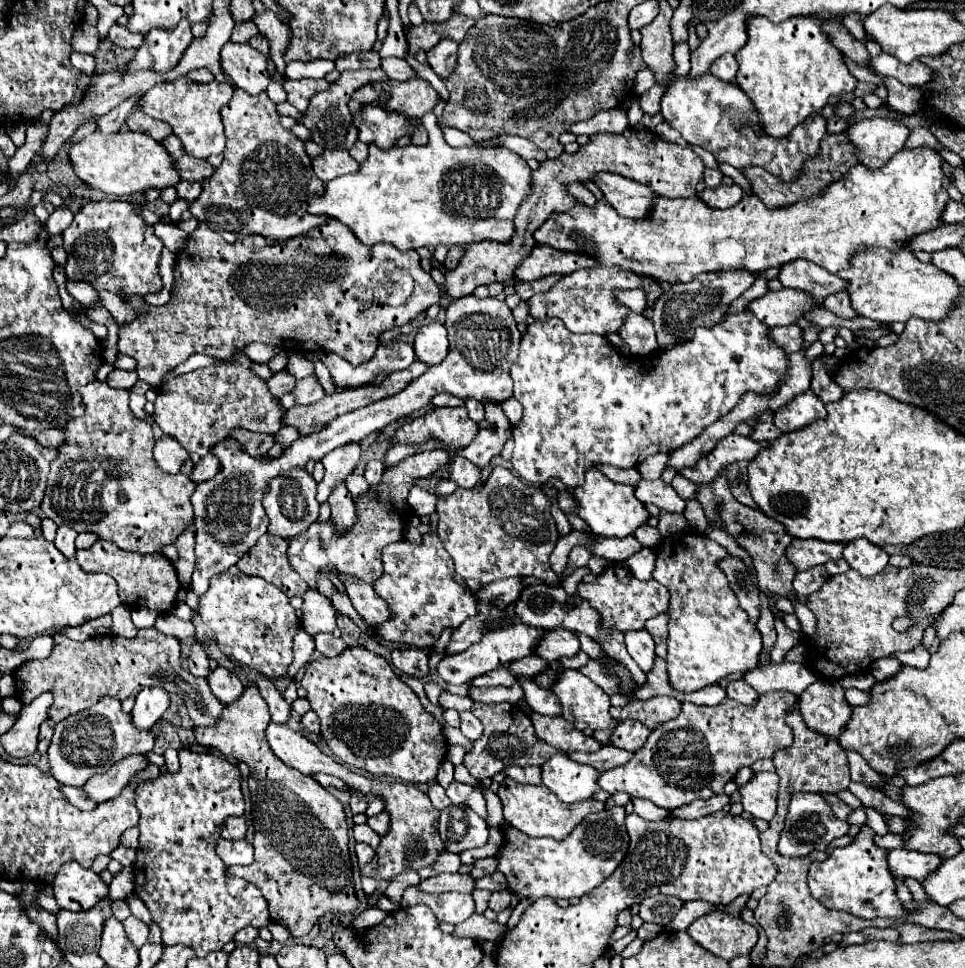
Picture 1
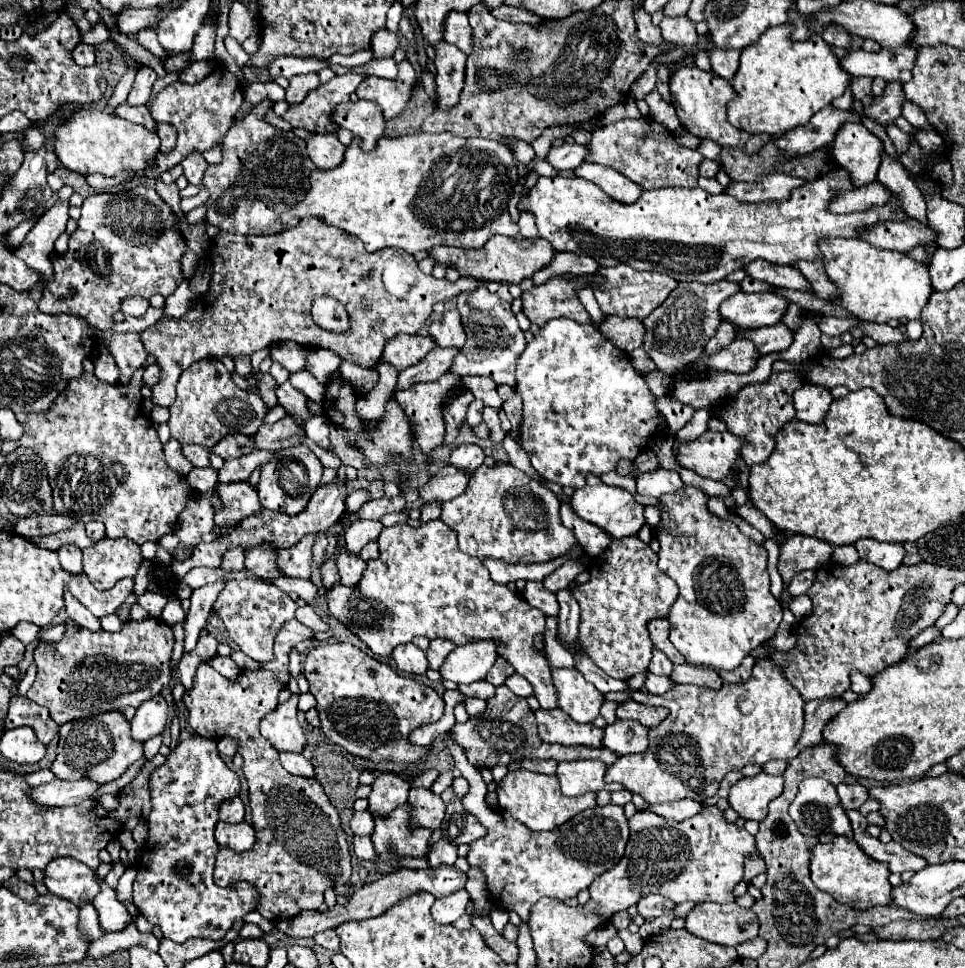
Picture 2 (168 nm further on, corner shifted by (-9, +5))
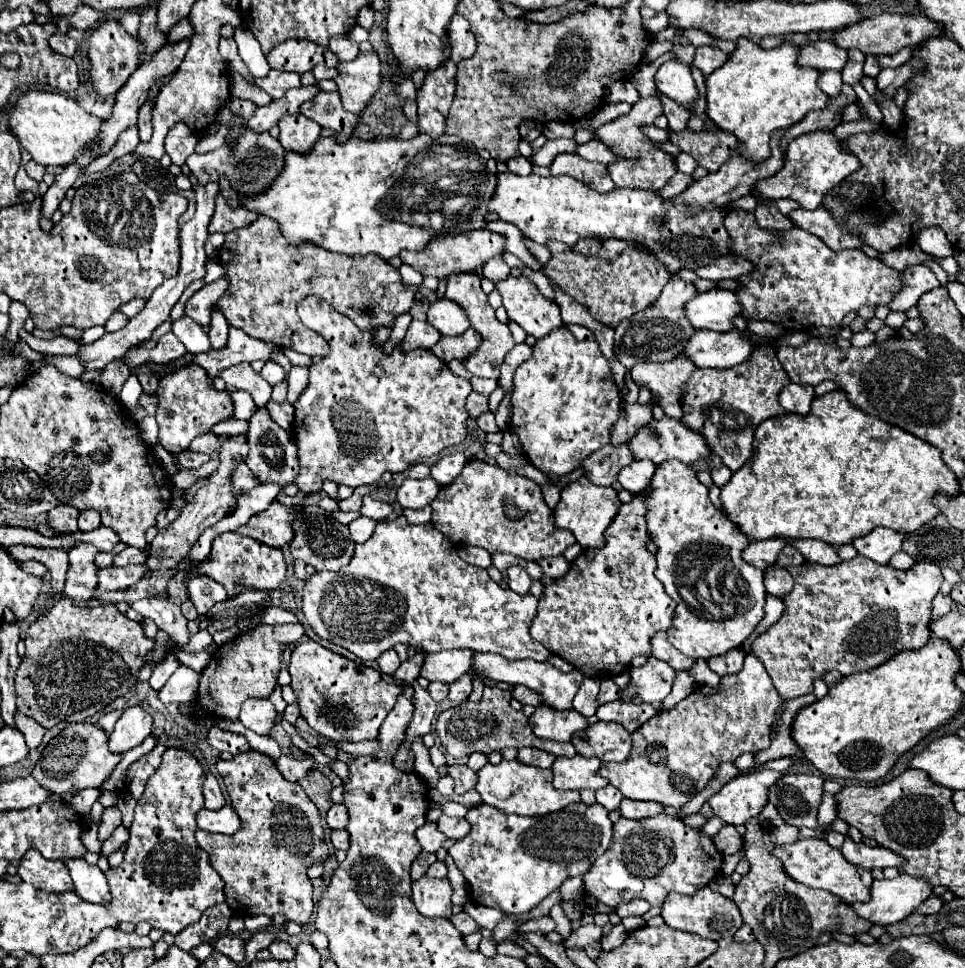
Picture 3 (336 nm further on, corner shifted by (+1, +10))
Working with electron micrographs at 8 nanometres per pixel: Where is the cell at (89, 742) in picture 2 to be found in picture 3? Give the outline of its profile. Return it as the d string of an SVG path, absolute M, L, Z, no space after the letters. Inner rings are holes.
M72 723L60 731L42 751L32 777L44 785L50 793L64 795L68 791L80 791L86 787L98 787L110 771L118 765L120 755L108 751L108 735L90 723ZM78 787L78 789L74 789Z

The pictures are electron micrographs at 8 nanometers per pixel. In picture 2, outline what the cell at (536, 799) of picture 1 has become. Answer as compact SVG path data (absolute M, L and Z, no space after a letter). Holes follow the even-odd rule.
M522 768L516 772L508 772L508 776L502 782L498 782L496 794L498 794L498 802L500 802L502 810L506 810L516 820L530 826L530 830L536 830L536 832L554 830L558 826L562 826L564 822L568 822L570 818L574 818L574 814L596 806L594 792L584 794L584 796L576 796L576 798L568 798L562 794L556 776L542 776L542 774L526 772Z

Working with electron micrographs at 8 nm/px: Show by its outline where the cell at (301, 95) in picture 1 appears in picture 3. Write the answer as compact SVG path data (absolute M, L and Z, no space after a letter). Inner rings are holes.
M270 71L262 79L252 81L256 87L264 89L272 99L284 97L284 93L292 87L300 87L300 75L298 73L284 73L284 71Z

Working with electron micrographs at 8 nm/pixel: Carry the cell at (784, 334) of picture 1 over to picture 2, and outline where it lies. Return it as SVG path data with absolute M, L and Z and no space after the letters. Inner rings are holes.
M778 322L776 326L766 326L758 330L740 330L738 338L750 338L758 346L760 354L770 354L786 350L794 340L794 332L788 330L786 324Z

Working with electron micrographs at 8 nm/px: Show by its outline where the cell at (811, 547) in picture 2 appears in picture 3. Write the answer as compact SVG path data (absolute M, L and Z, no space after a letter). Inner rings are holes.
M766 539L766 541L752 541L748 543L748 547L744 549L742 557L744 561L748 561L750 565L756 565L760 569L766 569L770 565L774 565L778 553L784 549L784 541L778 539Z

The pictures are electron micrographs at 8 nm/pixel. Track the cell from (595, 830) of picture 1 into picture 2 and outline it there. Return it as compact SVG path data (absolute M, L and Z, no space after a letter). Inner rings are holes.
M448 732L446 746L454 758L454 766L470 784L470 792L462 798L462 804L488 830L482 840L470 844L466 860L470 862L470 866L478 866L484 870L488 890L498 906L518 912L518 916L526 922L532 904L536 904L540 898L574 898L578 896L578 892L588 888L600 874L620 862L628 842L628 820L622 806L608 804L602 808L588 808L556 830L534 832L528 826L522 826L522 822L518 822L510 814L502 810L490 810L484 804L484 794L488 792L488 786L482 780L480 770L468 762L462 746L458 742L454 744L452 740L452 734Z

